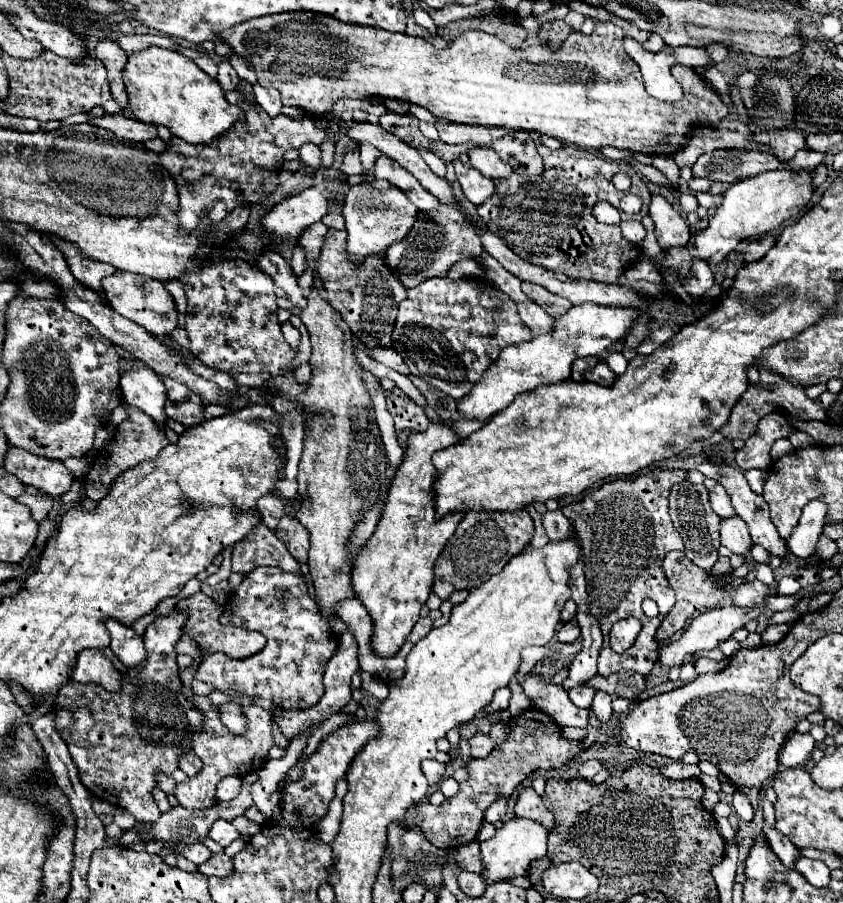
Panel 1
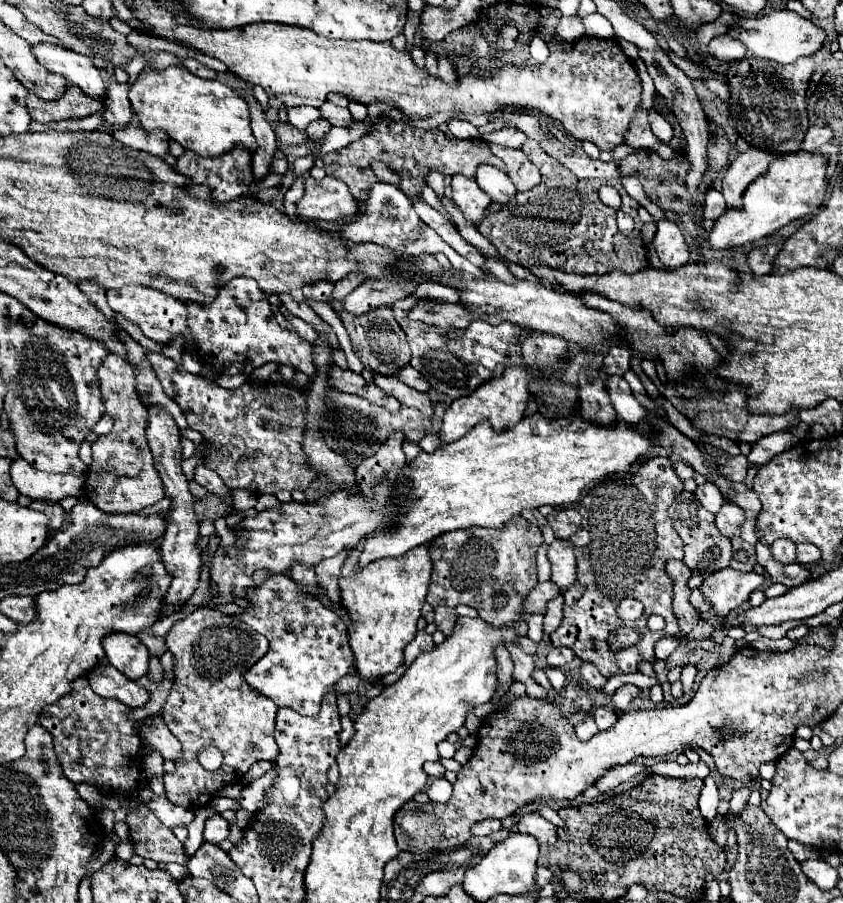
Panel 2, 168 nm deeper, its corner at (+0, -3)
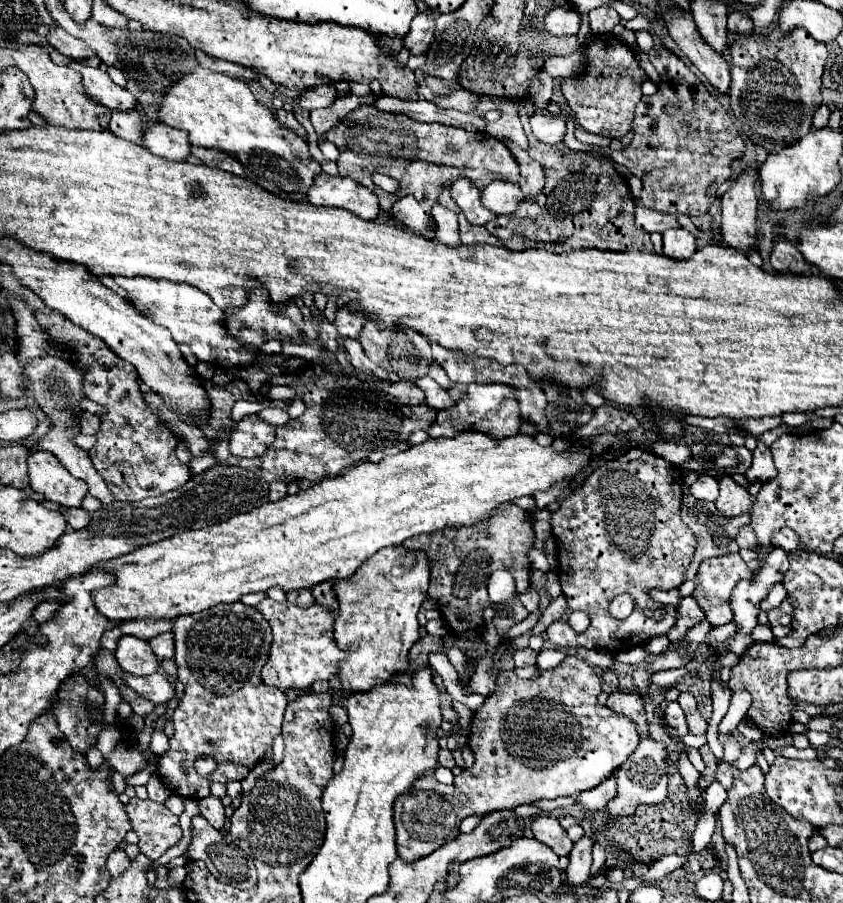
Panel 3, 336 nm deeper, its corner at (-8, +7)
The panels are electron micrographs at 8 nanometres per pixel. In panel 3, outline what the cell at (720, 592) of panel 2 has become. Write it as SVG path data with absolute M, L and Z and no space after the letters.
M738 553L702 561L698 569L700 583L696 585L692 595L704 609L710 625L716 627L732 621L732 609L730 609L732 589L742 579L752 579L752 575L754 573L748 569L746 561Z

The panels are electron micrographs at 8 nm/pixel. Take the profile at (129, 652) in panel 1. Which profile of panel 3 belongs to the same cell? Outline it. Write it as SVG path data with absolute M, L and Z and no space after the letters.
M122 635L118 639L118 649L114 655L118 659L118 665L134 675L152 675L158 671L158 659L152 653L148 641L134 635Z

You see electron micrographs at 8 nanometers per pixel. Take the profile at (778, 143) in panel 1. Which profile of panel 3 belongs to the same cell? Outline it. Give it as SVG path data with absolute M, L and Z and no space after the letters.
M744 169L722 195L722 239L740 251L756 247L756 171Z

